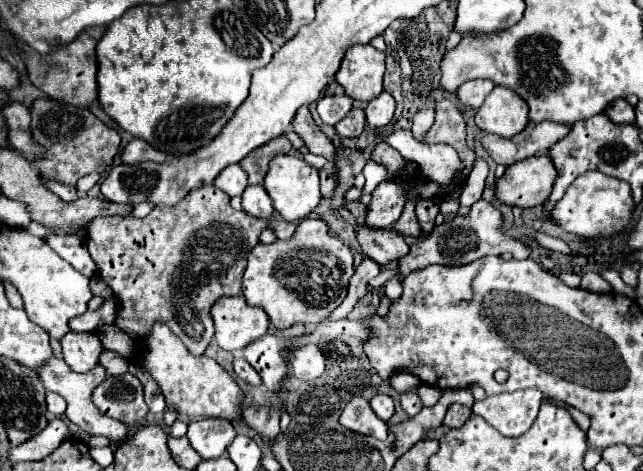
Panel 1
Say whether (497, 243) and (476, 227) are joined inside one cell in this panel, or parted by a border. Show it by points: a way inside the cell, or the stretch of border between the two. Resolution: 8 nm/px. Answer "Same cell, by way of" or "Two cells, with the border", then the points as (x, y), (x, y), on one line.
Same cell, by way of (488, 231)

